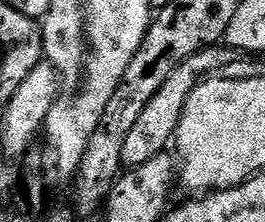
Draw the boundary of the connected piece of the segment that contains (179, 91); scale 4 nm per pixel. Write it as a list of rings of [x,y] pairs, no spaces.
[[[226,46],[202,48],[197,54],[185,58],[185,62],[181,62],[181,66],[177,66],[177,70],[173,70],[173,74],[169,74],[169,78],[165,78],[161,90],[157,90],[157,94],[153,94],[153,98],[149,98],[149,106],[145,106],[145,110],[141,110],[141,118],[137,118],[133,130],[129,130],[123,151],[124,165],[127,168],[136,168],[141,166],[141,162],[147,162],[149,158],[163,153],[172,143],[177,126],[181,122],[183,103],[189,98],[192,90],[203,80],[222,73],[219,71],[229,67],[235,59],[237,59],[235,49]]]

